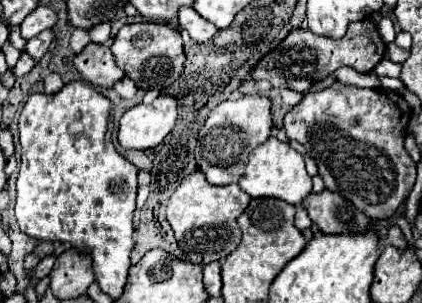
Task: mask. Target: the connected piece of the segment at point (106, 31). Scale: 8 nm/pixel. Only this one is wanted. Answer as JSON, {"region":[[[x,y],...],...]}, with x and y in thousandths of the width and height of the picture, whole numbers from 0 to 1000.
{"region":[[[237,73],[218,92],[209,92],[209,112],[213,112],[213,132],[223,142],[242,145],[261,125],[261,73]]]}

